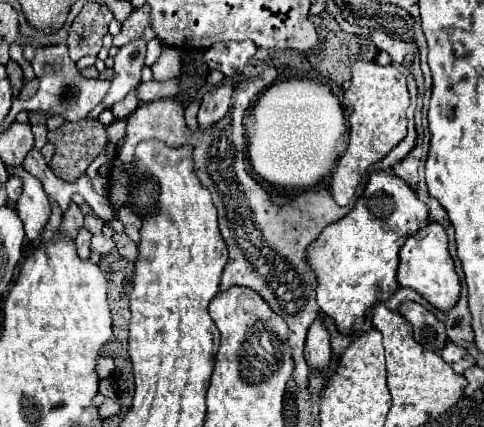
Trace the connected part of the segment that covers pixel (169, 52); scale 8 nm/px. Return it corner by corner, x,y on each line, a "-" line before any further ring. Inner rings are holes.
162,46
162,54
158,58
156,64
152,64
152,72
154,72
154,80
164,82
168,78
174,78
180,74
180,50
174,46

